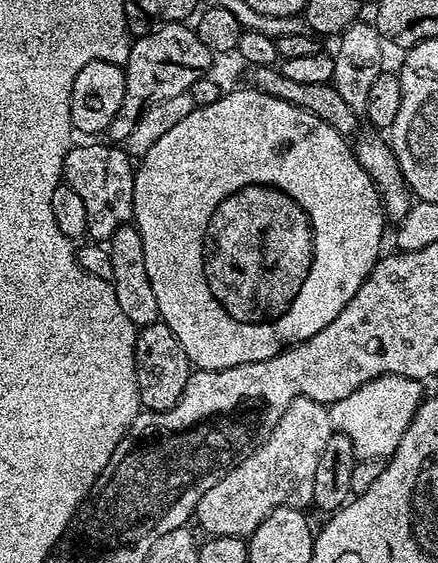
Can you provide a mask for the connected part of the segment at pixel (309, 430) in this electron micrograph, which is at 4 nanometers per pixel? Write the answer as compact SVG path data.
M306 397L295 399L295 403L291 403L291 407L287 407L287 411L283 411L283 419L279 419L279 423L275 423L275 427L269 432L269 436L258 445L257 449L247 459L243 459L231 472L227 473L223 479L219 479L215 483L215 487L211 487L211 491L207 491L207 495L203 495L203 499L199 499L197 504L197 512L195 521L198 521L203 528L206 529L206 534L215 537L239 537L242 539L248 538L250 533L255 531L255 527L259 527L259 523L263 523L263 519L267 515L271 515L271 511L275 511L279 507L286 505L292 509L304 510L313 505L313 488L315 487L315 466L319 464L319 455L323 455L323 447L327 447L327 439L335 432L332 423L329 422L329 411L324 405L320 405L318 401L312 401Z

